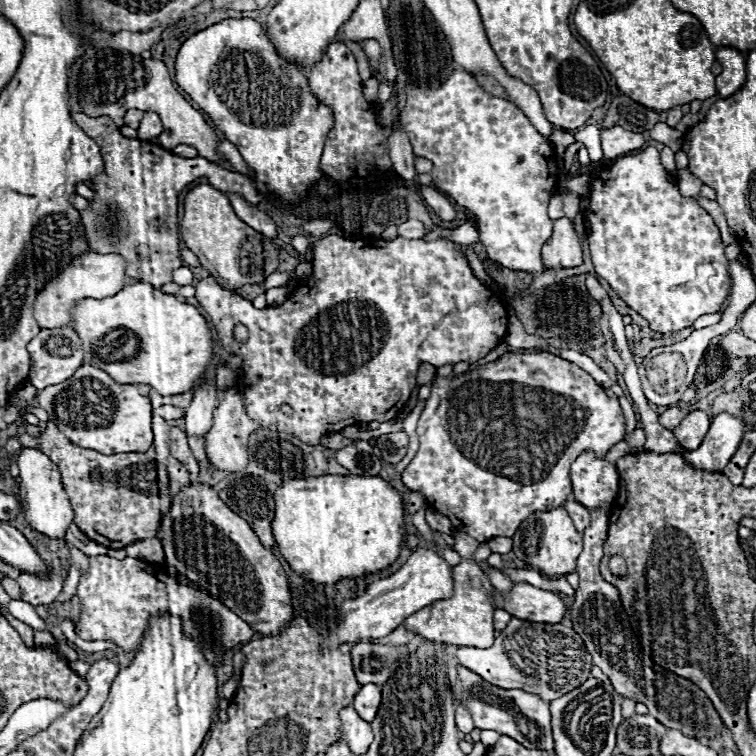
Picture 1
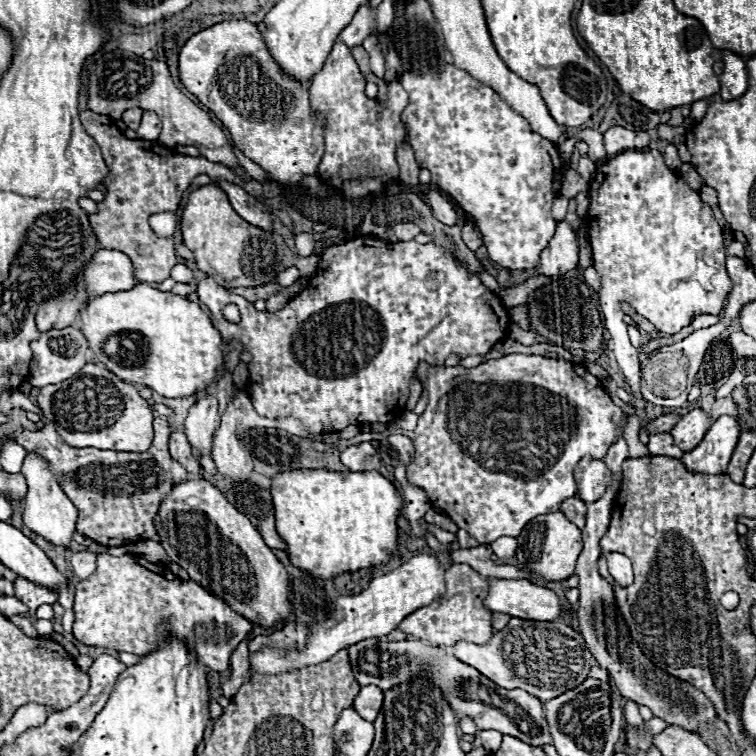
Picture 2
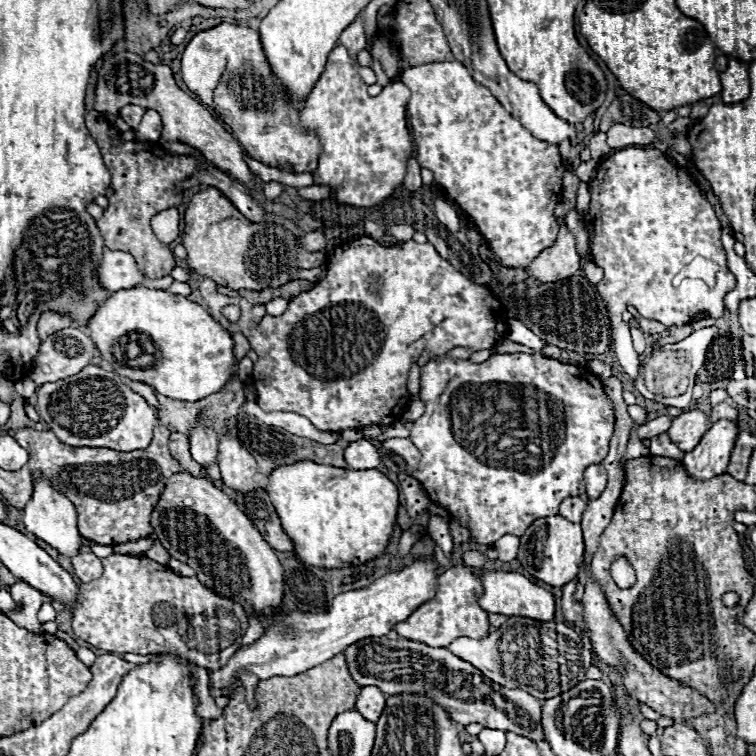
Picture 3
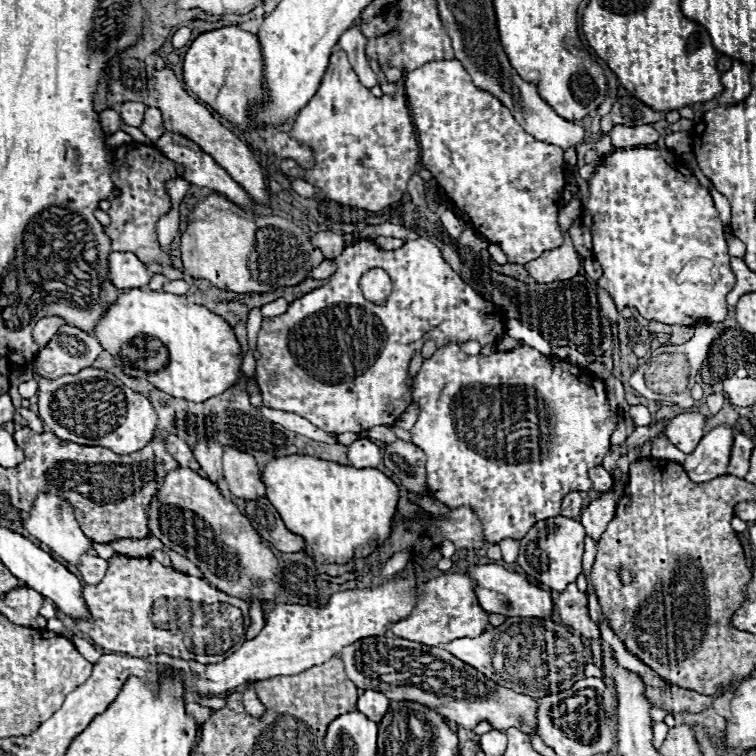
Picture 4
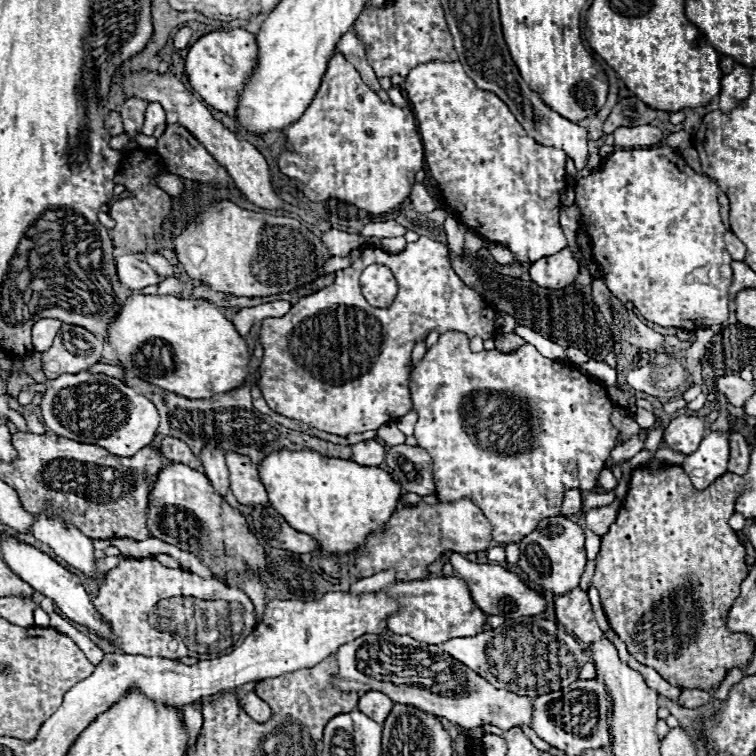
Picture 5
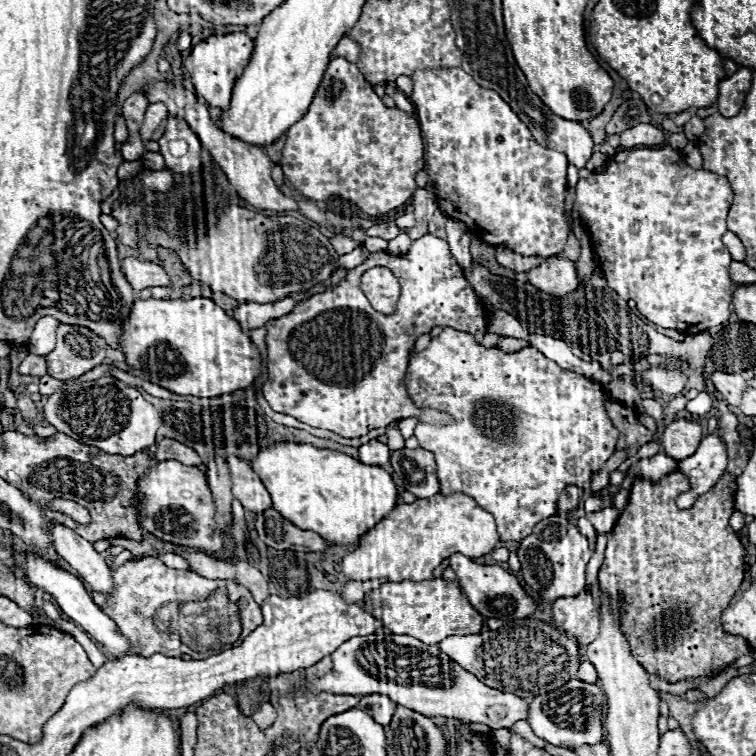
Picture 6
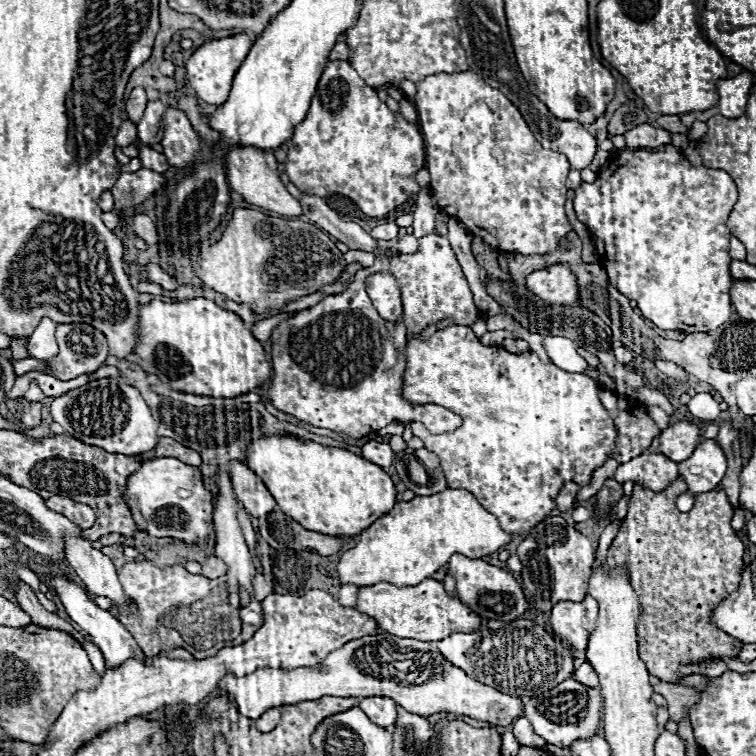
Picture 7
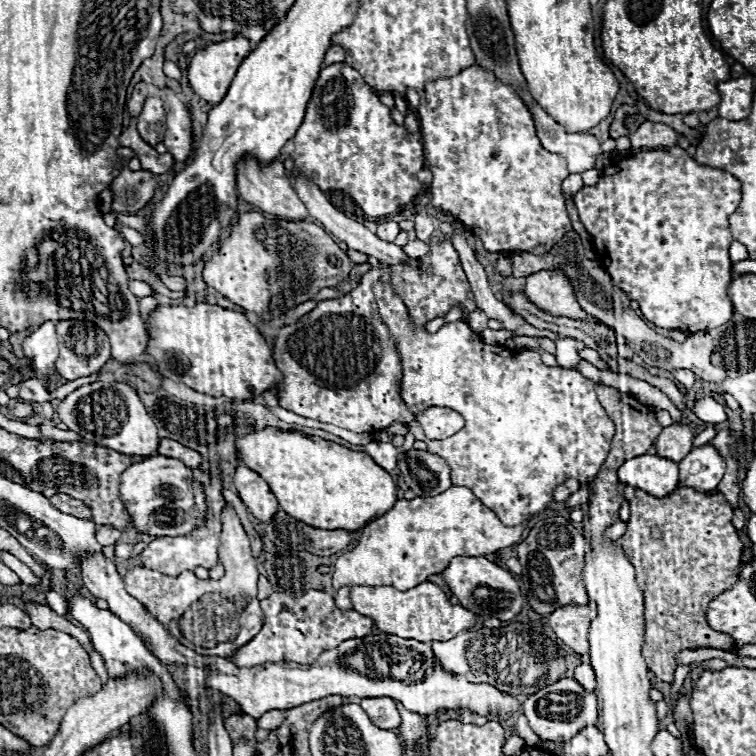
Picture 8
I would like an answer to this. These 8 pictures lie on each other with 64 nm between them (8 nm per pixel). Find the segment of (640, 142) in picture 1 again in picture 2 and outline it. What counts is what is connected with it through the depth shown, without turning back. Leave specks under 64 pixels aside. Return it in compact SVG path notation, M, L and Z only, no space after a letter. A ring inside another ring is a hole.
M614 126L608 132L604 132L604 146L610 156L614 156L622 150L630 150L630 148L644 148L648 144L650 144L648 132L628 130L624 126Z

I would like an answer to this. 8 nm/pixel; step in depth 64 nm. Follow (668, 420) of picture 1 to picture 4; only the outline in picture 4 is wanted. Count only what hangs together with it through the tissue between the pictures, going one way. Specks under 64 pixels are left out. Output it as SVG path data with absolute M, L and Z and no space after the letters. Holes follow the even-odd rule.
M656 422L656 424L652 424L652 426L638 426L638 428L630 434L630 438L624 442L624 446L618 448L618 452L624 456L624 454L628 454L628 450L632 450L632 448L636 448L636 446L644 446L644 442L648 442L650 438L654 438L654 436L658 436L658 434L662 434L662 432L664 432L664 422Z

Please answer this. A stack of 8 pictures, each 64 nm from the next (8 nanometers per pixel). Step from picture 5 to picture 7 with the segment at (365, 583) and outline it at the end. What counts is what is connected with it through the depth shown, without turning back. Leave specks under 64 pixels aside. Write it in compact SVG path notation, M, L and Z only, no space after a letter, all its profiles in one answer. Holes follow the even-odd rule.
M344 584L344 586L340 586L338 600L340 600L340 604L344 604L344 606L354 606L354 604L356 604L356 594L358 594L358 586L354 586L354 584Z

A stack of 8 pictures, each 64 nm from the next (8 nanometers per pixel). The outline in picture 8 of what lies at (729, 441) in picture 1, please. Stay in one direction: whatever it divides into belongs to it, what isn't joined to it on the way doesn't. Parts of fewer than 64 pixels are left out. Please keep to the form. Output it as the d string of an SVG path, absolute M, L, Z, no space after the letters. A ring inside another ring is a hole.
M710 444L694 448L680 464L680 482L698 492L712 492L720 484L726 464Z

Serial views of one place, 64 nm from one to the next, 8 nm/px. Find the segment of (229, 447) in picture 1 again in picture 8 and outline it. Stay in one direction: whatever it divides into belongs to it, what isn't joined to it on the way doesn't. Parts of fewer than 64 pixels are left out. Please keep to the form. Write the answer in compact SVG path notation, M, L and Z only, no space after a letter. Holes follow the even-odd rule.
M238 464L234 472L234 486L254 518L272 522L274 514L278 512L278 502L276 496L270 492L270 486L256 472L246 468L244 464Z

